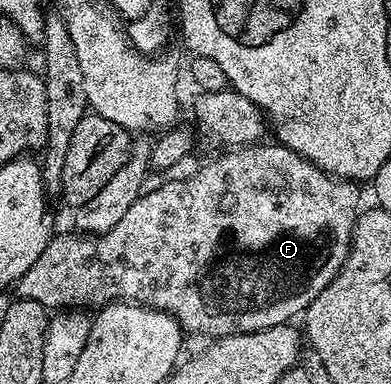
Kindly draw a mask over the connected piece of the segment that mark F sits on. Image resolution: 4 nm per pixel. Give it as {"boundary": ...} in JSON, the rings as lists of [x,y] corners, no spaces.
{"boundary":[[[276,141],[265,142],[226,150],[224,152],[226,155],[221,155],[210,163],[202,162],[198,172],[189,180],[172,179],[170,183],[157,185],[154,191],[146,190],[137,198],[135,205],[131,205],[131,209],[123,213],[120,221],[111,225],[107,233],[96,238],[85,233],[54,234],[47,249],[39,253],[39,261],[35,261],[35,265],[31,265],[31,269],[27,269],[27,273],[23,273],[23,277],[17,279],[16,298],[39,301],[39,305],[50,309],[90,309],[89,307],[100,309],[114,301],[135,303],[138,307],[153,307],[157,311],[169,312],[181,324],[182,332],[205,333],[214,337],[255,333],[289,323],[296,315],[298,318],[308,309],[311,301],[315,301],[315,297],[319,297],[319,293],[323,293],[323,289],[331,285],[343,261],[347,261],[349,248],[353,246],[353,230],[361,207],[359,206],[361,195],[357,192],[356,182],[327,174],[321,167],[316,167],[310,159],[305,159],[299,153],[281,146]]]}

